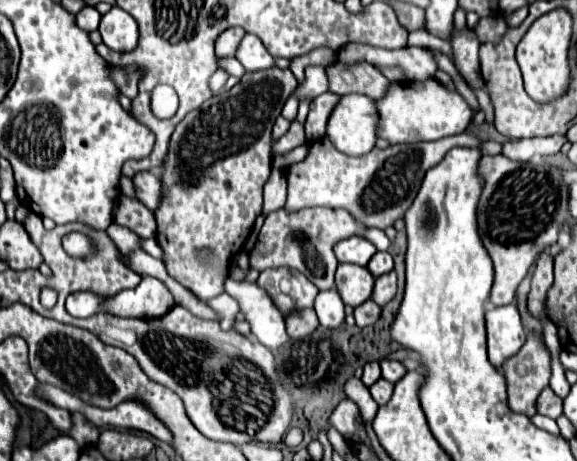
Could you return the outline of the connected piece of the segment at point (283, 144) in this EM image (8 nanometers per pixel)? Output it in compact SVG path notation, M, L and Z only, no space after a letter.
M294 120L294 122L292 122L292 126L290 126L290 130L288 130L280 140L276 140L276 142L274 142L272 152L274 152L276 156L282 156L282 154L290 152L292 148L296 148L296 146L300 146L300 144L304 144L304 142L306 142L304 128Z

